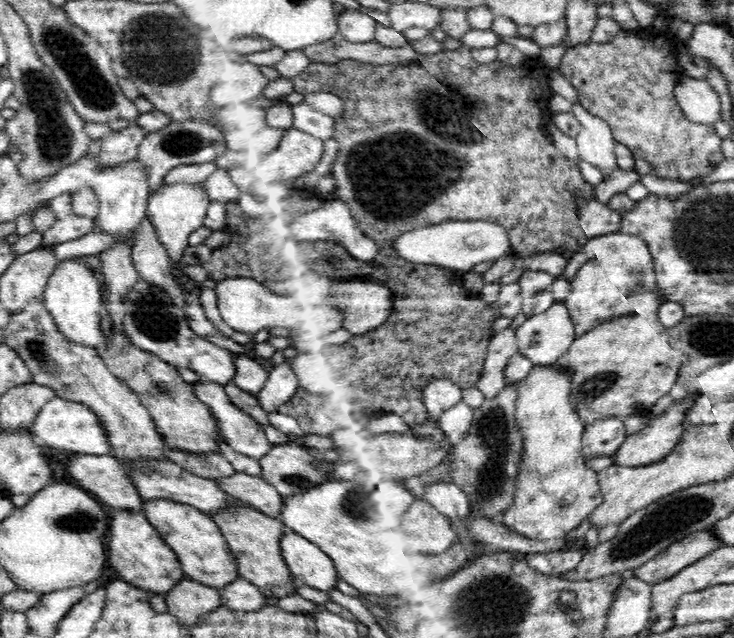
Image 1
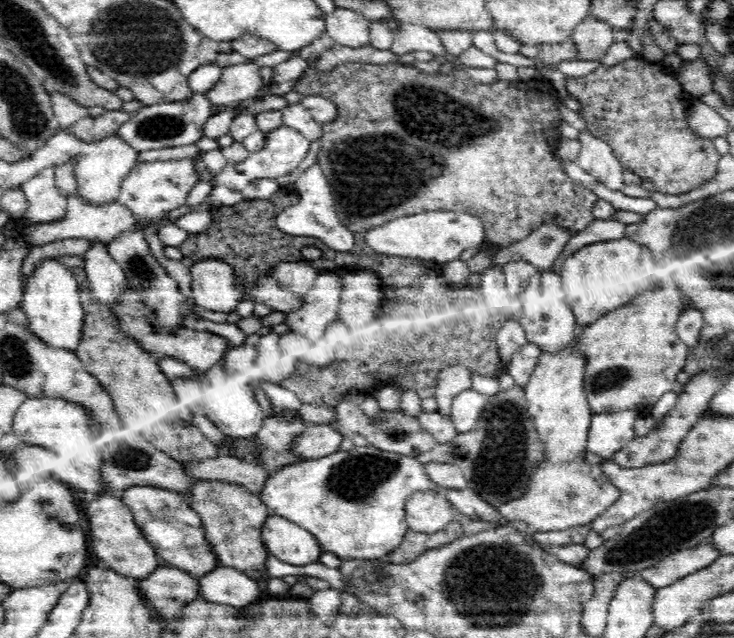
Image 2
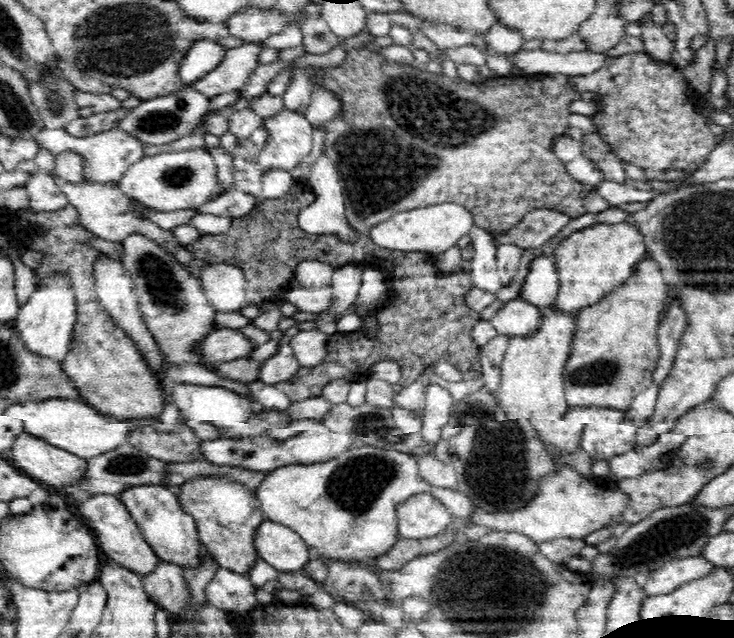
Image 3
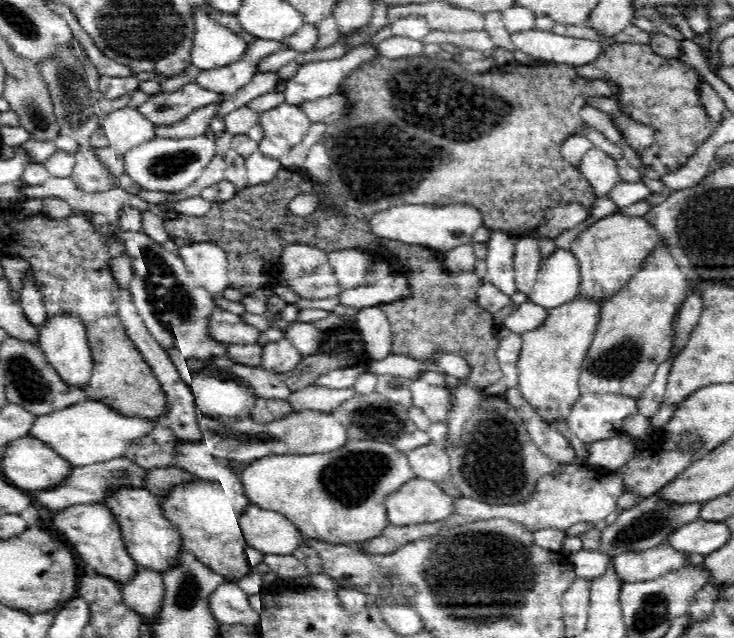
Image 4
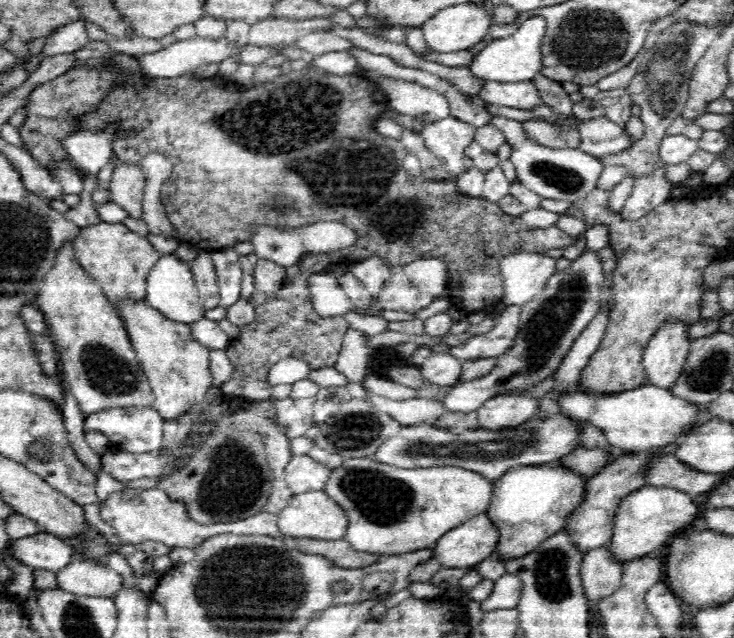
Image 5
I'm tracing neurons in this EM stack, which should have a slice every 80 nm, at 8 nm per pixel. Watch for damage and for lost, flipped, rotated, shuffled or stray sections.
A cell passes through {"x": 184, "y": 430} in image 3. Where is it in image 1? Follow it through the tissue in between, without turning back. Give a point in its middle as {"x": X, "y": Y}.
{"x": 216, "y": 467}

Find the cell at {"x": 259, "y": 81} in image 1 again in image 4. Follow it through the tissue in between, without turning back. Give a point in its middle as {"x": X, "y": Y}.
{"x": 230, "y": 80}

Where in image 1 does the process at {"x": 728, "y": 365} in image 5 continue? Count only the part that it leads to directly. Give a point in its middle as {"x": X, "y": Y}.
{"x": 76, "y": 372}

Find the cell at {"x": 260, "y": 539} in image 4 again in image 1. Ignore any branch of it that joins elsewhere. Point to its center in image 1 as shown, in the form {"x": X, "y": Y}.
{"x": 309, "y": 565}

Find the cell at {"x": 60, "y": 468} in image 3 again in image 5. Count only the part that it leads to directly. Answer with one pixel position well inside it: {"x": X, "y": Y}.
{"x": 714, "y": 447}

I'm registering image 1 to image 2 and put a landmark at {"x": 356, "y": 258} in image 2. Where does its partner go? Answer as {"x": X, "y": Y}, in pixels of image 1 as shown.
{"x": 375, "y": 268}

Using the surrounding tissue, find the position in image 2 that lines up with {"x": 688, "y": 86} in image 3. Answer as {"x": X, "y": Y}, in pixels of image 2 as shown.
{"x": 684, "y": 93}

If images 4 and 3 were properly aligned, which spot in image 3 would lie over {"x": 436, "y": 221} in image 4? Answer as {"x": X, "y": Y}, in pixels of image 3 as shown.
{"x": 428, "y": 227}

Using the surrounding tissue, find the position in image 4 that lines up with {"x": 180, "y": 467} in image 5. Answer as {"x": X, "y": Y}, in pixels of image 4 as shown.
{"x": 550, "y": 454}

